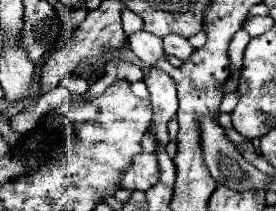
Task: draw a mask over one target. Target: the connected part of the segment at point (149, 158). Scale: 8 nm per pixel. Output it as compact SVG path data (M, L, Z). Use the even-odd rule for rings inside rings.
M138 153L132 159L132 165L124 171L120 179L122 189L140 189L148 191L158 181L158 163L154 153Z

